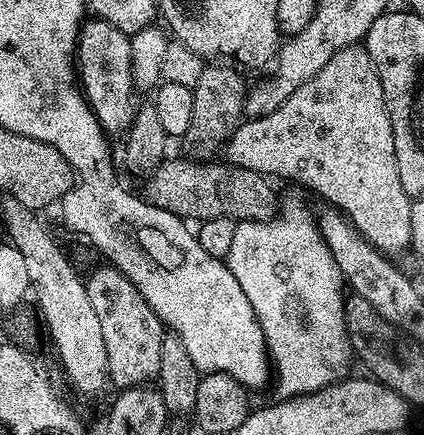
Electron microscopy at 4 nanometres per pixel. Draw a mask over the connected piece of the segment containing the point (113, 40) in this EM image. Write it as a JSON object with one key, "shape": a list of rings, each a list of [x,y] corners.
{"shape":[[[99,18],[83,21],[80,38],[76,42],[74,67],[84,99],[92,108],[97,123],[105,133],[127,133],[137,113],[138,104],[132,101],[132,41],[129,33],[118,30],[110,22]]]}

